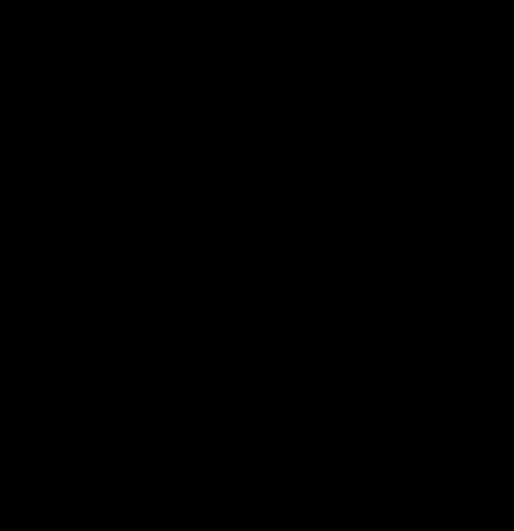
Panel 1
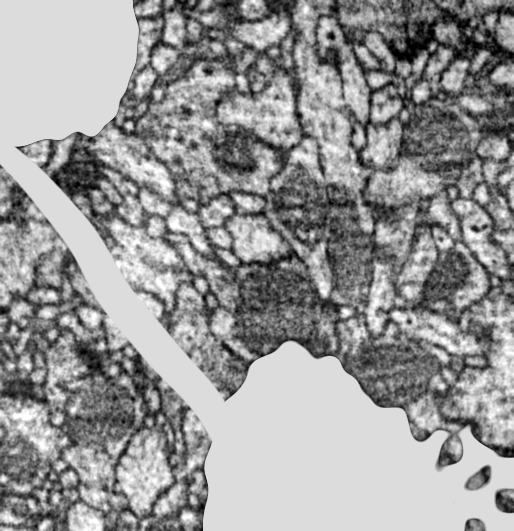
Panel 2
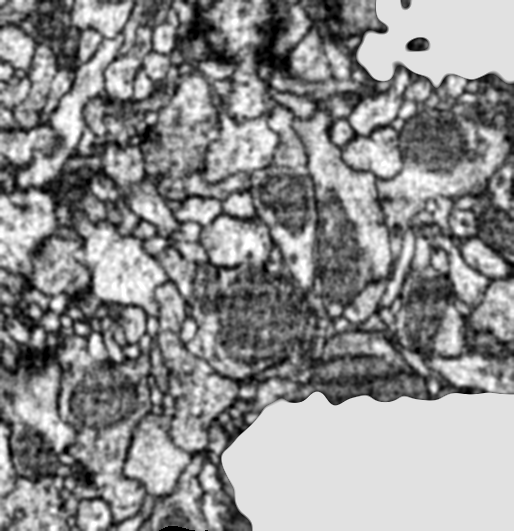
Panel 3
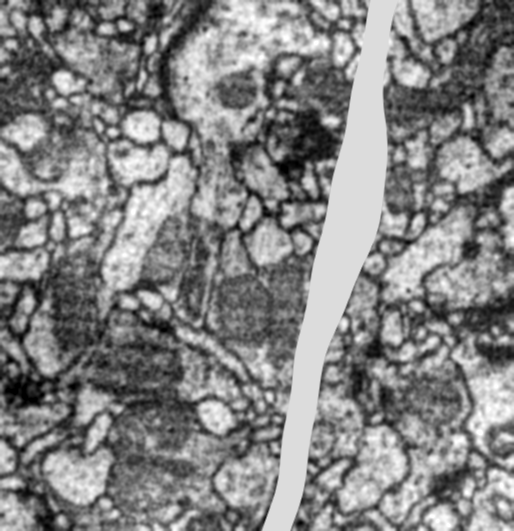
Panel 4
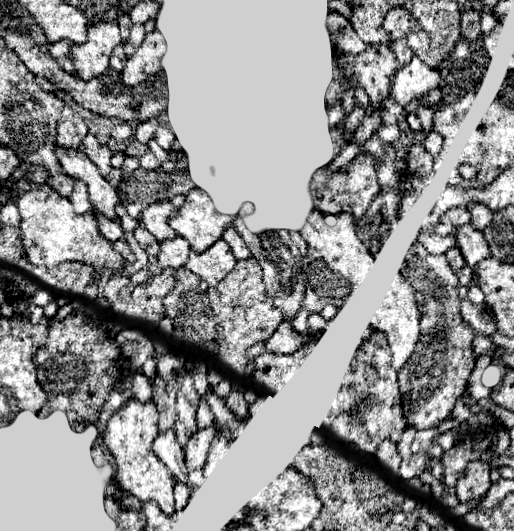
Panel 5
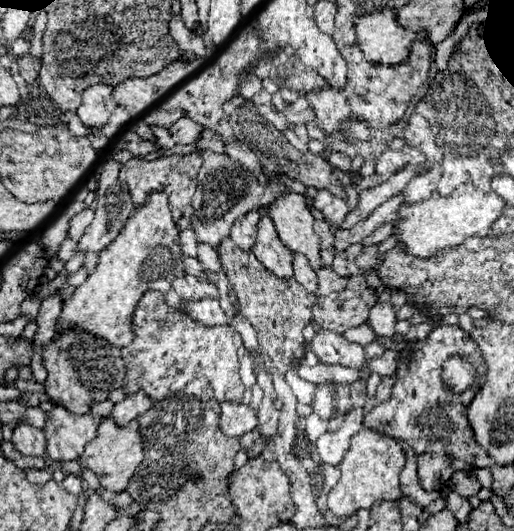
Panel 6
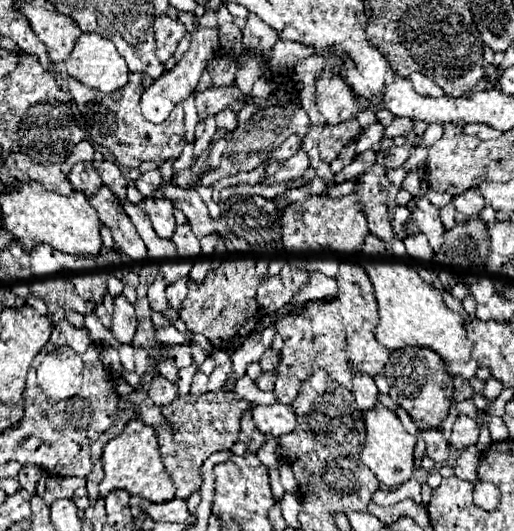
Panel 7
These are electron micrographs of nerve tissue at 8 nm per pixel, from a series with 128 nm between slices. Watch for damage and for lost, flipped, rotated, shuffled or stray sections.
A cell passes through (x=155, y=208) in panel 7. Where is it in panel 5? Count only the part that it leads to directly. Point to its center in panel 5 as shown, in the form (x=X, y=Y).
(x=156, y=220)

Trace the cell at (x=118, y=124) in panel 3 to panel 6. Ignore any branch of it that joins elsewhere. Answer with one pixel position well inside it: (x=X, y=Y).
(x=387, y=163)

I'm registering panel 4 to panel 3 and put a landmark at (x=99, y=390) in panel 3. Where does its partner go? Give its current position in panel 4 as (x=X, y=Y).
(x=425, y=394)

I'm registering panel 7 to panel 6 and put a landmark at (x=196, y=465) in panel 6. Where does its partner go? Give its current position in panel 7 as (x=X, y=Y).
(x=315, y=466)

